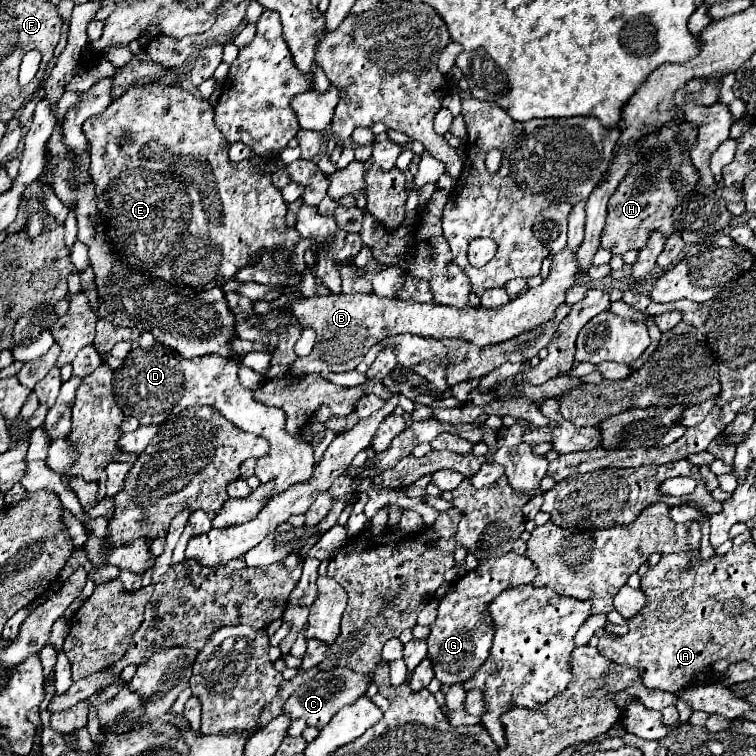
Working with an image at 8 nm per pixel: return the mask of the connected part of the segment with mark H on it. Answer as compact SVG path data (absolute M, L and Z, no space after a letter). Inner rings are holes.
M668 122L668 126L662 126L656 134L650 134L640 140L642 156L640 160L628 170L626 178L620 182L616 192L612 194L608 202L608 216L606 226L602 232L600 246L610 250L612 254L624 254L628 250L640 250L644 246L644 240L648 240L648 232L660 230L664 236L670 236L674 232L672 224L672 210L680 204L686 192L690 192L696 186L696 168L690 164L690 154L680 152L682 138L674 138L678 134L680 122ZM672 170L678 170L684 180L688 180L688 186L684 192L676 192L670 184Z

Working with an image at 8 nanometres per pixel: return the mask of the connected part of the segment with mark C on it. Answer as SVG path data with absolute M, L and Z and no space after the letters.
M332 668L332 670L320 670L312 680L304 682L284 704L284 712L288 712L292 716L288 734L290 736L300 736L304 728L308 726L316 726L316 728L324 728L324 724L328 724L328 720L342 708L348 704L354 704L360 696L366 694L368 686L370 686L372 678L370 674L362 674L362 672L354 672L350 668Z

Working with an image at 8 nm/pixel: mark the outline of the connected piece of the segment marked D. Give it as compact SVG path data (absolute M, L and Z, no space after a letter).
M154 344L152 348L138 346L130 352L130 356L124 360L124 364L114 372L112 388L114 388L116 404L122 408L122 412L126 416L134 416L140 424L158 424L158 422L168 420L168 416L180 412L184 406L188 408L188 406L196 406L196 404L200 404L200 406L208 404L208 406L214 406L226 420L230 420L240 430L266 438L270 442L270 452L266 456L258 458L256 476L260 478L260 482L268 482L268 480L276 482L272 494L284 492L284 488L290 488L292 484L304 482L312 476L312 466L314 466L312 446L308 442L304 442L300 436L296 438L284 430L286 416L280 408L266 406L266 404L260 404L254 400L254 394L238 382L238 362L236 362L236 370L234 370L234 360L220 360L220 356L204 356L204 358L196 358L196 360L184 360L182 356L176 356L176 352L172 352L170 348L164 348L162 344Z

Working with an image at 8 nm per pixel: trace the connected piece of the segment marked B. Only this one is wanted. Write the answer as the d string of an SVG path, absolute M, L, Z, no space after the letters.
M562 250L552 256L552 268L548 278L536 286L528 288L524 294L516 296L500 308L454 308L442 306L436 302L418 304L404 302L398 298L380 298L376 294L330 294L330 296L312 296L312 298L294 298L288 306L296 314L302 326L316 330L316 344L306 358L298 358L290 372L298 376L322 374L322 372L350 372L370 350L372 344L386 336L394 334L418 334L430 338L460 338L476 346L488 346L496 342L510 340L522 332L538 328L540 324L554 318L554 310L564 302L566 290L574 284L578 276L576 254Z

